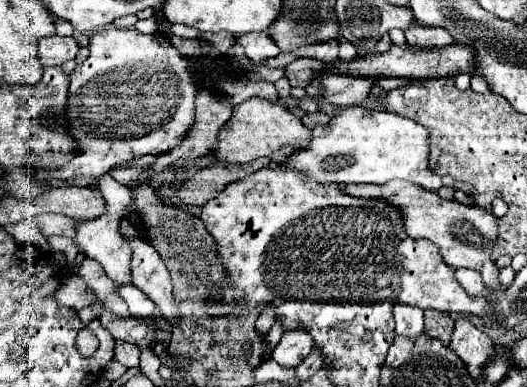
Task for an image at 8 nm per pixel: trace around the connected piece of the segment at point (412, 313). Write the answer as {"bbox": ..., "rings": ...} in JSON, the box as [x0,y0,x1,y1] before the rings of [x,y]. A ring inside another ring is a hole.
{"bbox":[393,304,423,338],"rings":[[[397,304],[393,314],[395,314],[395,334],[397,336],[417,338],[419,334],[423,334],[423,310],[421,308]]]}

